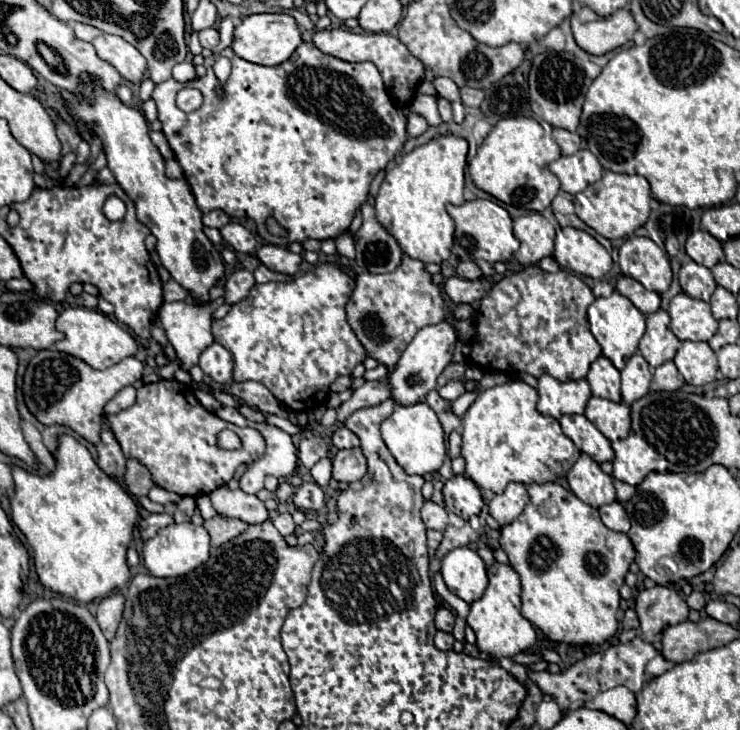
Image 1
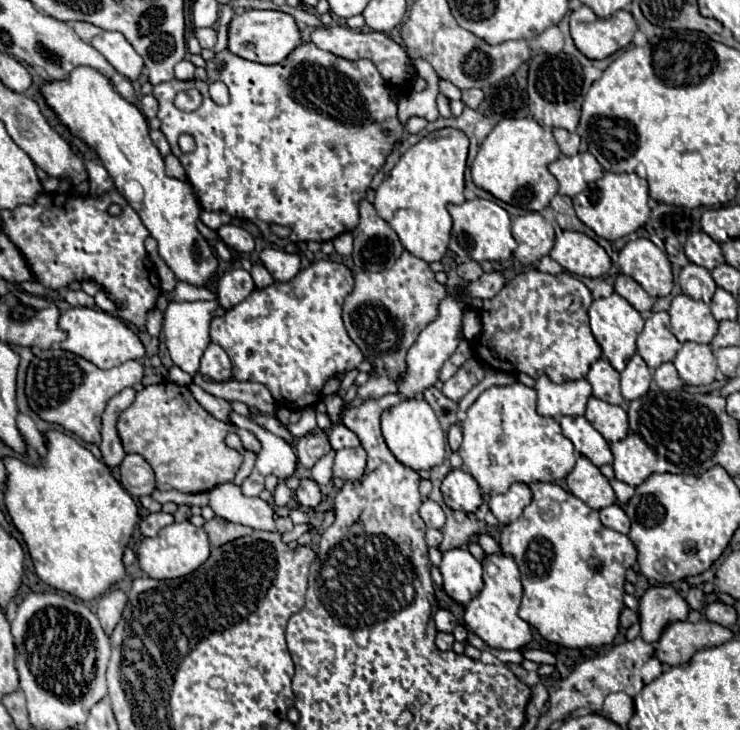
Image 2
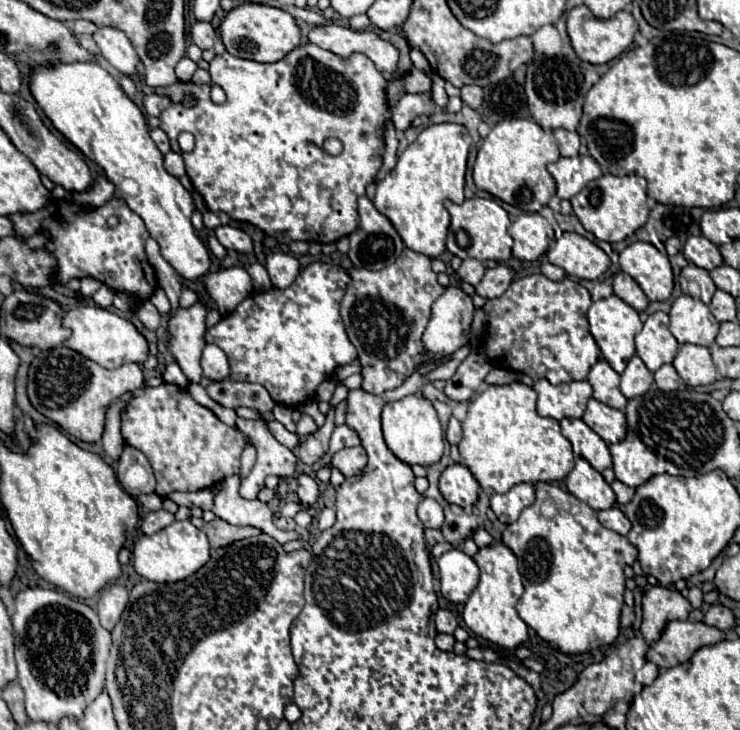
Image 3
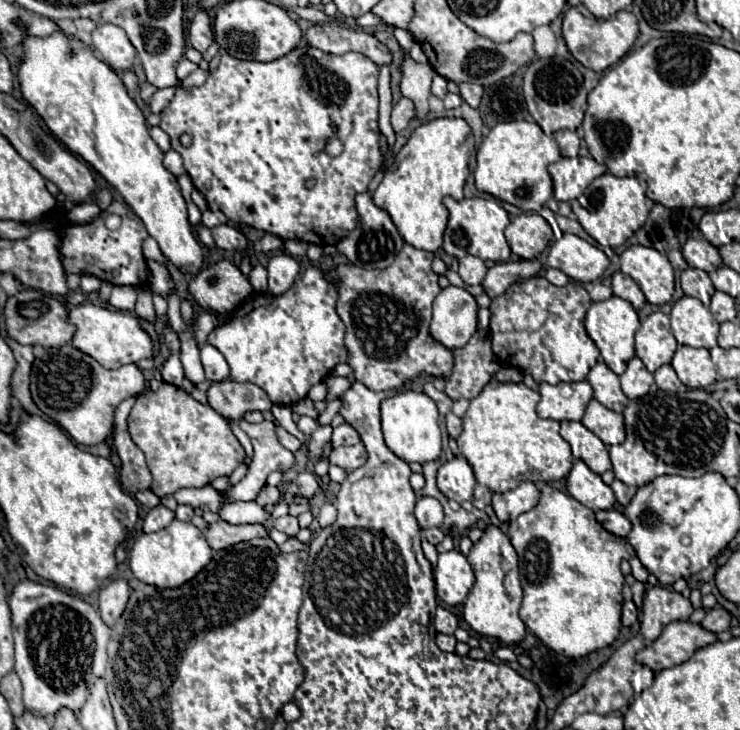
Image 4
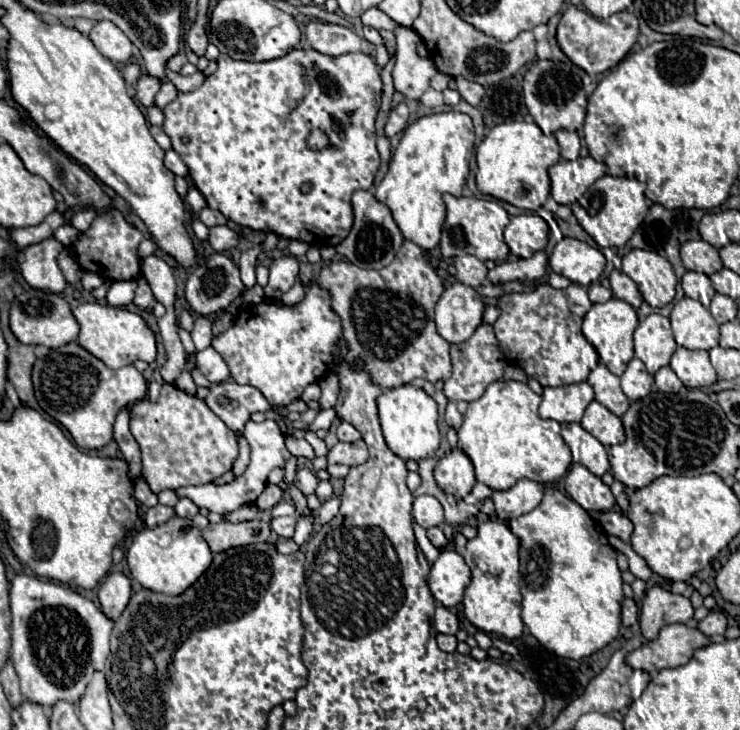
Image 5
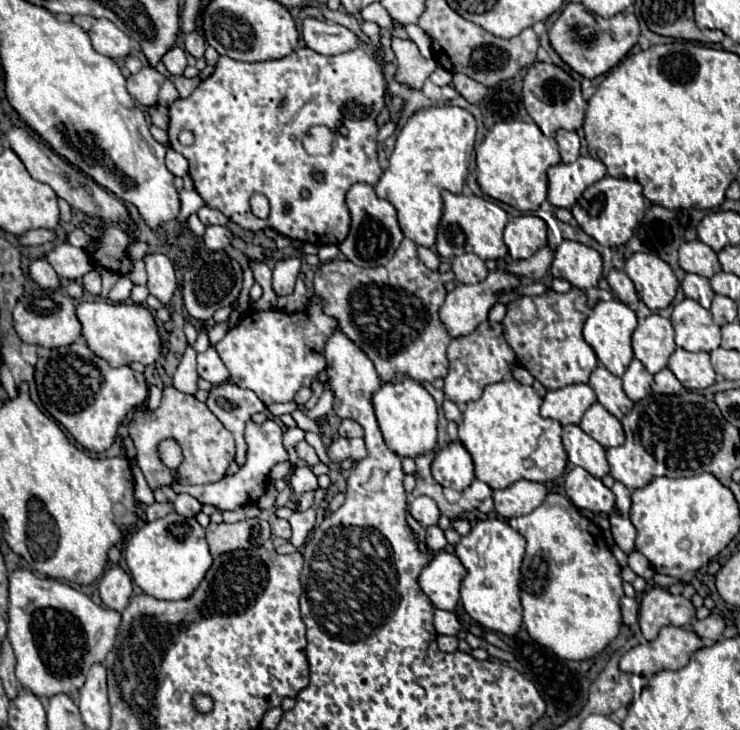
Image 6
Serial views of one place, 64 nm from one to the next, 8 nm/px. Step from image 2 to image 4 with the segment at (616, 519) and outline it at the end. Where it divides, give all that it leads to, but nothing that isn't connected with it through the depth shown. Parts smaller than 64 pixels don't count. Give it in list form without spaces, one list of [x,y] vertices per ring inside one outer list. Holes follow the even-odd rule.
[[[612,508],[612,510],[600,510],[600,512],[596,512],[596,518],[598,518],[598,522],[608,530],[608,532],[612,532],[612,534],[616,534],[616,536],[628,536],[628,532],[632,530],[632,524],[630,524],[630,520],[620,512],[620,510],[616,510],[616,508]]]

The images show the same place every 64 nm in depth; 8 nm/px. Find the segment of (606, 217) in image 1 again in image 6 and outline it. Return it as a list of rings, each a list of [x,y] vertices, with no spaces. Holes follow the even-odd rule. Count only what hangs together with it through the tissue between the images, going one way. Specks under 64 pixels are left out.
[[[604,176],[602,180],[592,184],[582,194],[582,200],[584,200],[584,206],[580,202],[576,202],[570,210],[572,210],[574,218],[578,220],[580,228],[588,236],[592,236],[600,246],[626,244],[632,238],[634,228],[638,226],[638,220],[646,210],[640,184],[624,180],[624,178],[612,178],[612,176]]]

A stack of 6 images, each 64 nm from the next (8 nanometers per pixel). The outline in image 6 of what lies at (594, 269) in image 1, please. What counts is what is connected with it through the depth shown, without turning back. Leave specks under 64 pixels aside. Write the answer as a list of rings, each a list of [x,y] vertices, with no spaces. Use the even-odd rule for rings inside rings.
[[[564,240],[552,260],[552,276],[568,280],[576,288],[590,288],[598,286],[598,280],[602,276],[602,256],[580,242]]]

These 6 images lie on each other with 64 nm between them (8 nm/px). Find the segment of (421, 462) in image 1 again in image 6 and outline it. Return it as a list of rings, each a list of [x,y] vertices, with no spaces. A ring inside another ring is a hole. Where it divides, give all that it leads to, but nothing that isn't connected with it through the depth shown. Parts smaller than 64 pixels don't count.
[[[412,378],[398,384],[382,384],[380,390],[374,392],[372,402],[384,442],[400,458],[416,458],[436,448],[436,402],[422,384]]]

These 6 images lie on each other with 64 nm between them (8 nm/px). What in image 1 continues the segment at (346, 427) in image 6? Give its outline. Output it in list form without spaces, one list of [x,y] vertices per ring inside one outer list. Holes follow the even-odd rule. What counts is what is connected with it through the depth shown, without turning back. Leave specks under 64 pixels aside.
[[[336,426],[334,428],[334,434],[332,434],[332,444],[336,448],[354,448],[354,446],[360,446],[360,440],[354,432],[350,432],[346,426]]]

